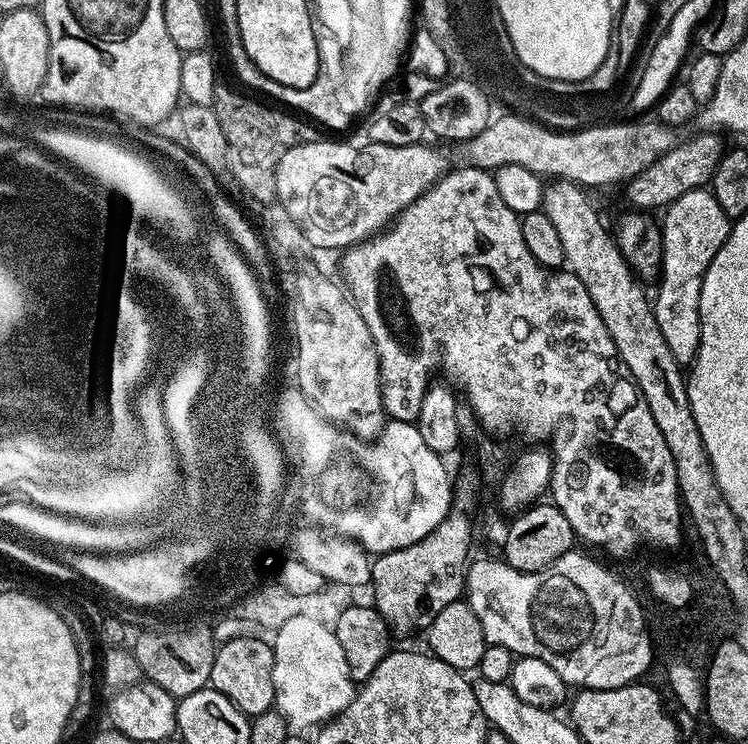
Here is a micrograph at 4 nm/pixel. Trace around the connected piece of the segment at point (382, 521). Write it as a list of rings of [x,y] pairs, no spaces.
[[[389,419],[387,421],[388,425],[384,428],[384,441],[380,445],[367,444],[359,435],[353,434],[350,438],[349,444],[344,444],[344,446],[354,446],[356,448],[356,460],[360,460],[358,466],[362,466],[364,470],[364,478],[366,478],[366,494],[368,502],[366,502],[366,510],[362,510],[362,514],[366,514],[366,526],[364,526],[364,536],[366,540],[360,543],[360,547],[369,554],[381,554],[386,552],[402,550],[403,547],[413,546],[414,543],[419,542],[427,537],[431,531],[434,531],[440,523],[443,522],[445,516],[447,516],[449,509],[453,507],[453,481],[450,479],[448,481],[448,472],[444,469],[445,461],[438,455],[434,450],[430,450],[430,446],[426,446],[426,438],[422,438],[419,427],[415,423],[409,422],[407,420],[394,420]]]

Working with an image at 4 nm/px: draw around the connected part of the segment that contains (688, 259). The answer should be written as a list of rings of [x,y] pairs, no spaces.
[[[707,187],[695,188],[669,204],[663,213],[662,239],[664,257],[660,259],[660,294],[654,307],[662,338],[670,346],[670,354],[681,366],[688,366],[695,361],[700,349],[700,295],[702,282],[714,254],[722,250],[730,231],[730,218],[718,206],[715,196]]]

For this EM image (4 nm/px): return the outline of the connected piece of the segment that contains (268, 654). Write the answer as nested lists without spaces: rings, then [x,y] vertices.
[[[254,634],[241,635],[221,643],[216,650],[214,666],[212,667],[211,687],[216,688],[238,710],[242,710],[249,718],[261,716],[263,712],[273,711],[276,703],[276,688],[274,686],[274,664],[276,652],[271,643],[259,640]]]

